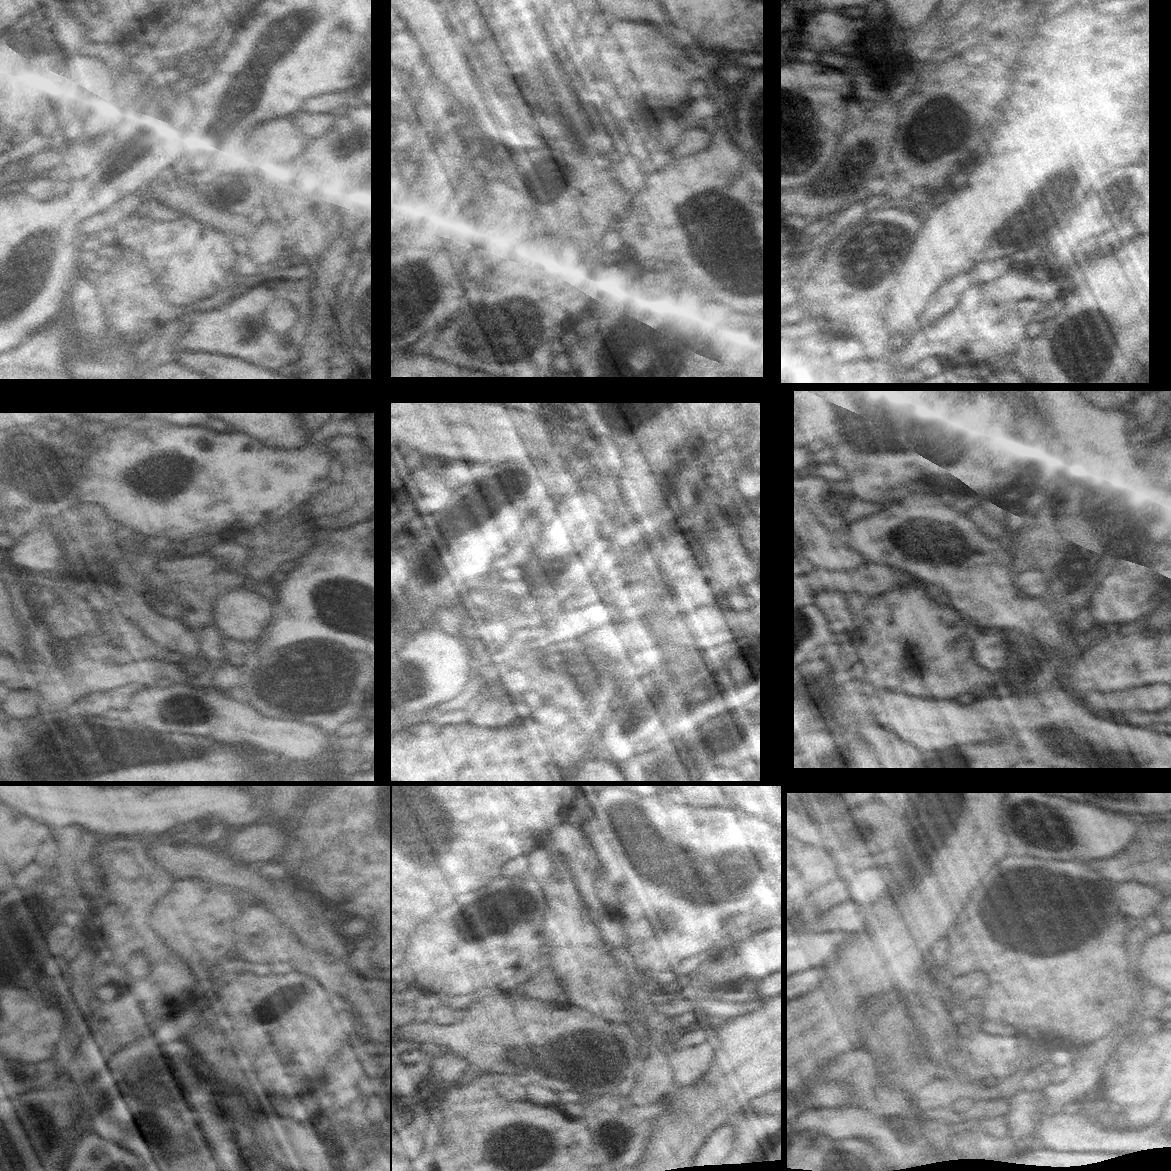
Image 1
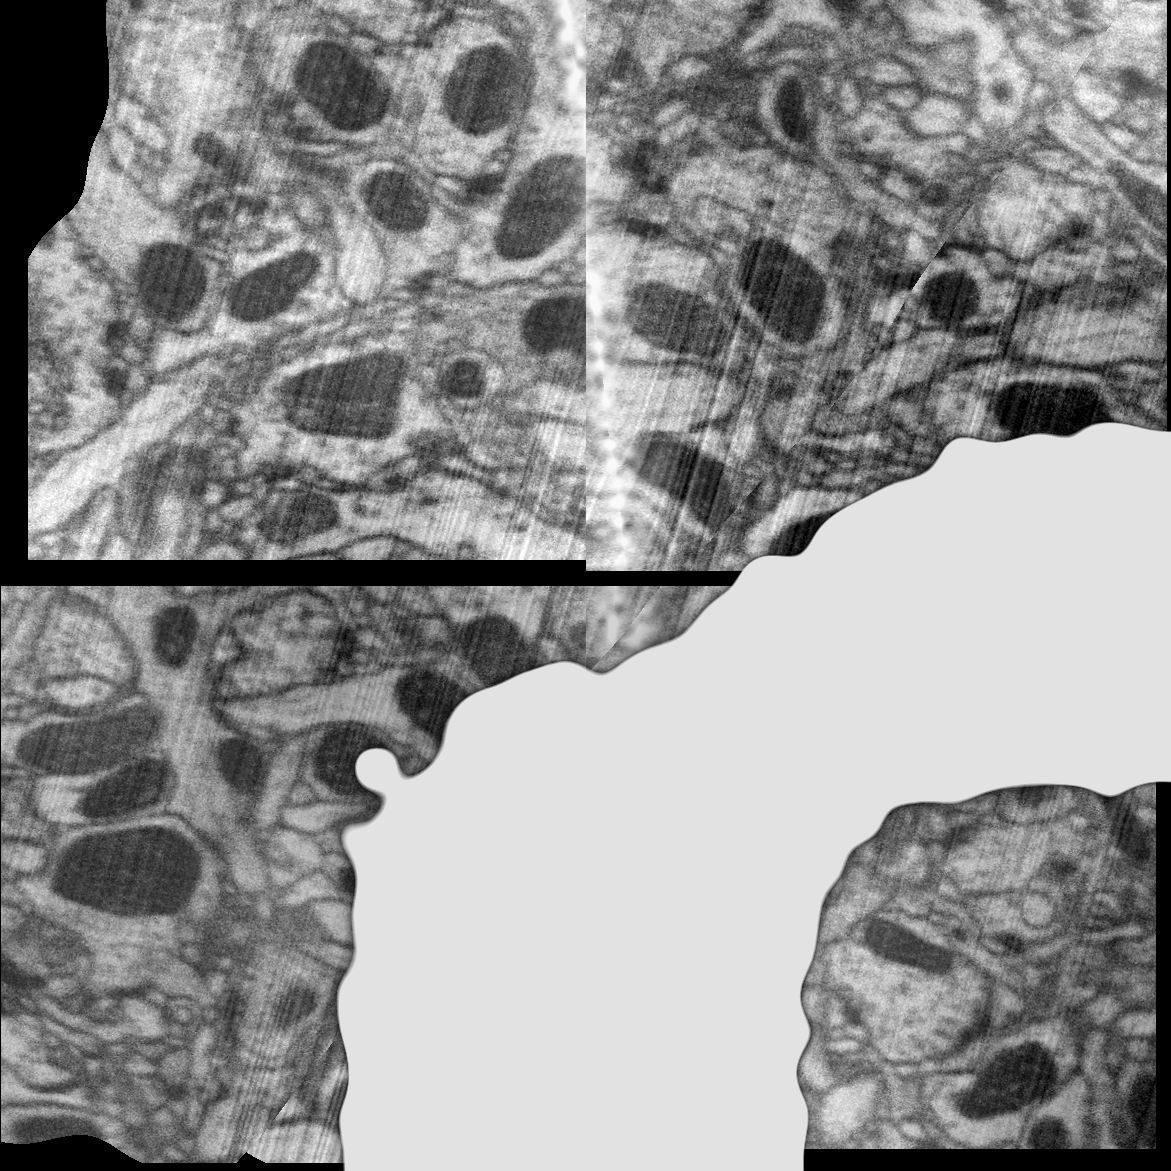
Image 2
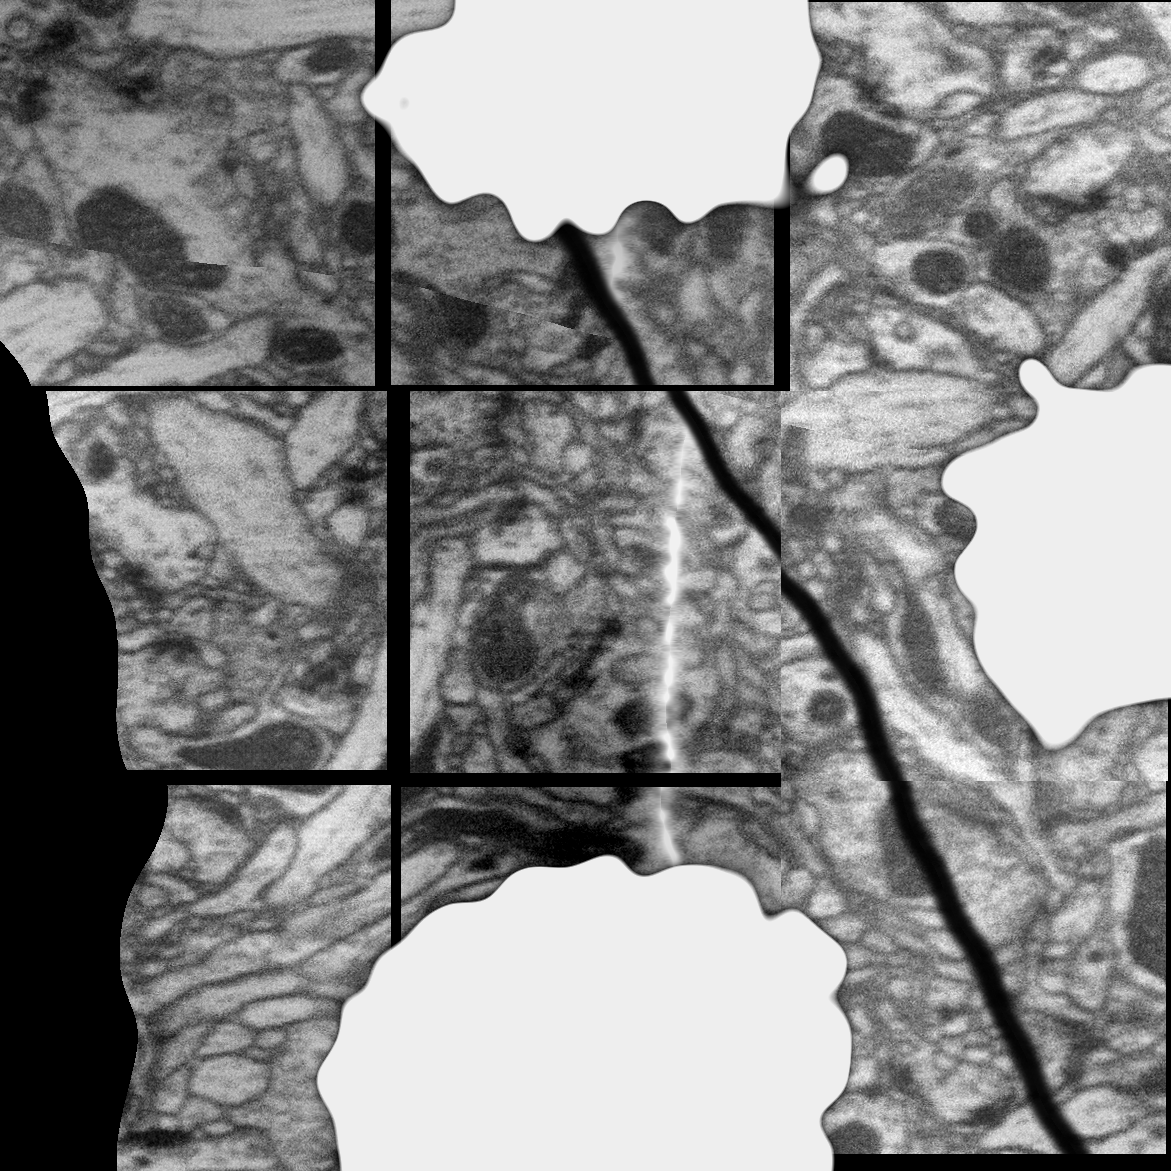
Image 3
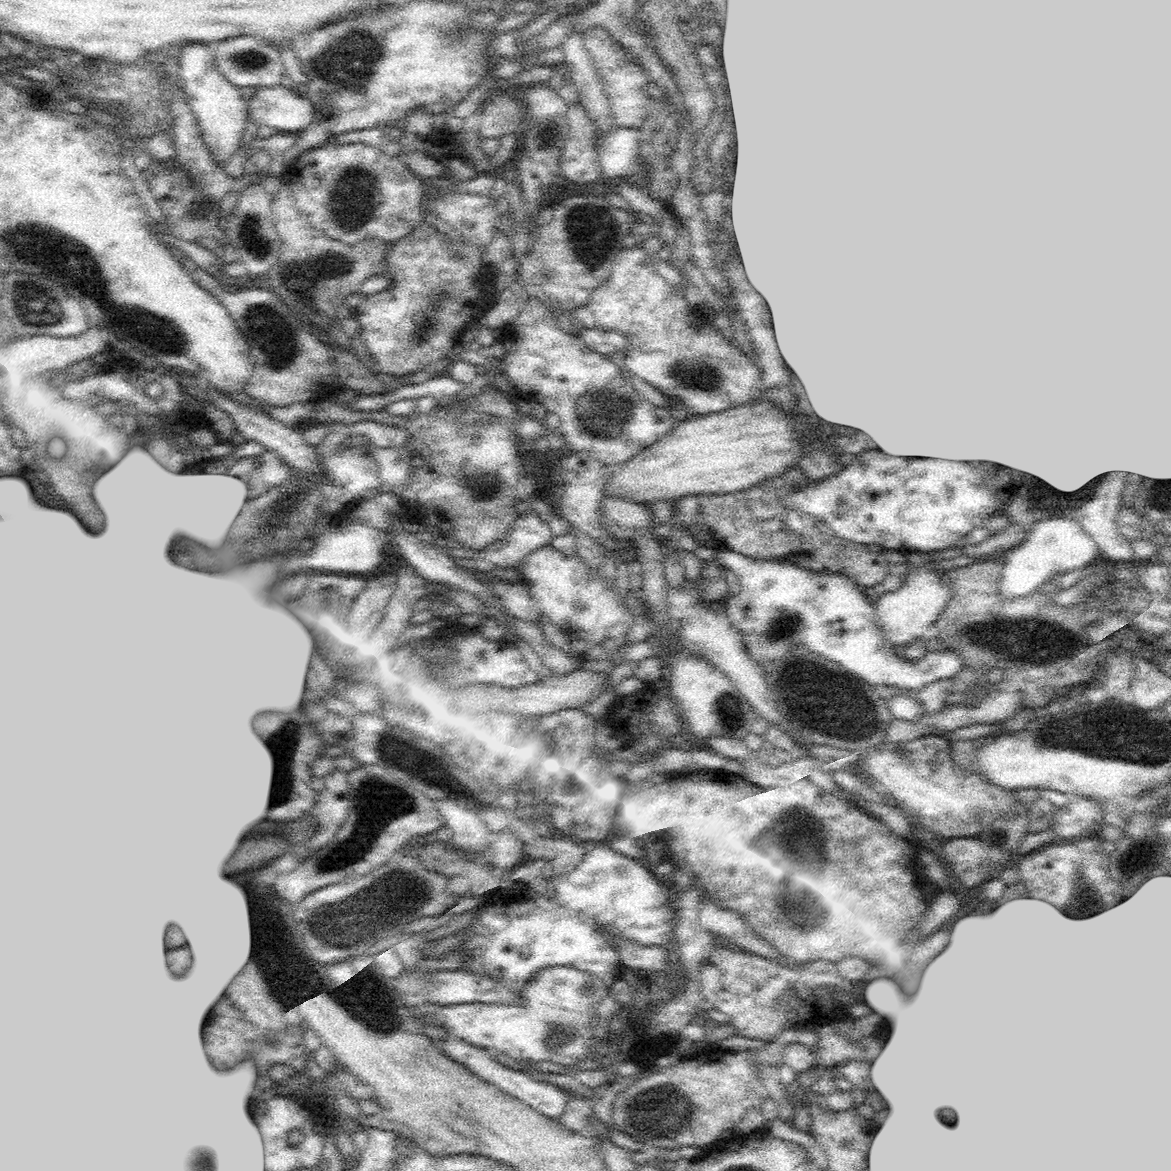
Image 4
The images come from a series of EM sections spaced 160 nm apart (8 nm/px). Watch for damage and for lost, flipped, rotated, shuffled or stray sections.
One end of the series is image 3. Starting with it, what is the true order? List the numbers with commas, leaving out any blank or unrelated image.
3, 4, 1, 2

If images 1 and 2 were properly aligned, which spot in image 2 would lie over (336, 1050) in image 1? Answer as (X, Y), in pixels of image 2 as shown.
(835, 986)

